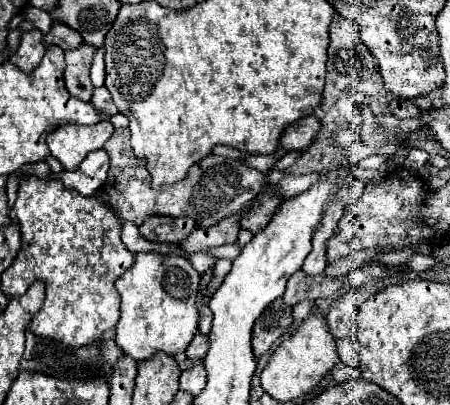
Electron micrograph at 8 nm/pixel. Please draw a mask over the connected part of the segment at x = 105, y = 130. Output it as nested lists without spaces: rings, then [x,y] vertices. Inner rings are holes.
[[[102,120],[92,126],[64,124],[50,132],[48,148],[50,154],[56,156],[66,170],[76,170],[78,164],[86,158],[88,152],[98,150],[114,132],[114,126],[108,120]]]

